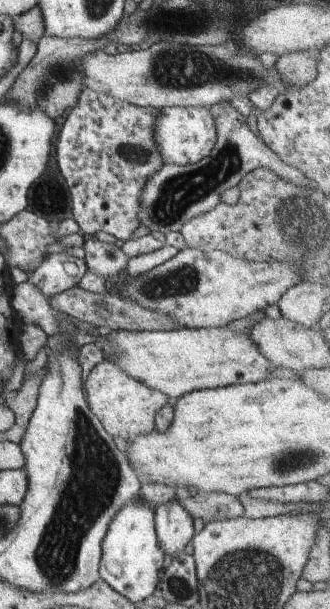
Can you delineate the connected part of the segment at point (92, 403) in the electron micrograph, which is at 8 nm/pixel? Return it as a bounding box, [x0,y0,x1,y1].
[86,359,172,442]

